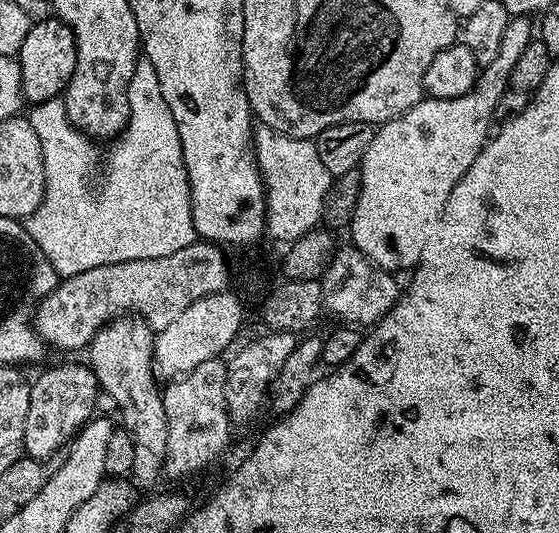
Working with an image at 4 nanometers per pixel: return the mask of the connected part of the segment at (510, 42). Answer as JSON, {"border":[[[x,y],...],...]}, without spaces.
{"border":[[[511,17],[508,28],[504,28],[504,37],[500,40],[500,52],[496,52],[496,60],[481,67],[472,90],[455,98],[423,97],[422,101],[408,108],[408,112],[390,122],[381,123],[375,129],[372,142],[368,144],[368,150],[362,157],[358,176],[360,196],[356,200],[356,212],[348,227],[349,241],[369,262],[373,262],[381,270],[391,272],[410,272],[418,265],[428,240],[442,219],[448,196],[452,196],[452,188],[456,188],[460,176],[464,176],[464,172],[472,168],[476,156],[491,137],[490,126],[494,122],[498,98],[504,96],[510,84],[512,67],[524,53],[524,48],[528,48],[535,34],[535,23],[529,17]]]}

